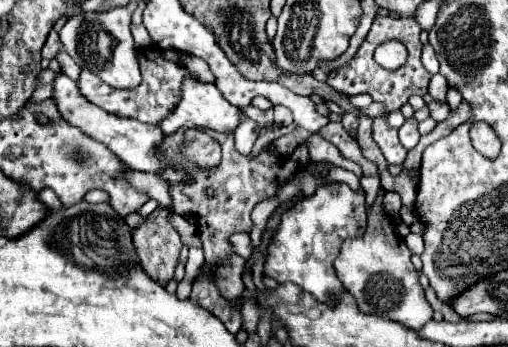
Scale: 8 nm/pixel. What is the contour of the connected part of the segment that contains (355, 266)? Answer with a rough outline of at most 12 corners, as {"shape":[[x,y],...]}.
{"shape":[[383,211],[335,271],[361,311],[419,331],[433,319],[411,251]]}

